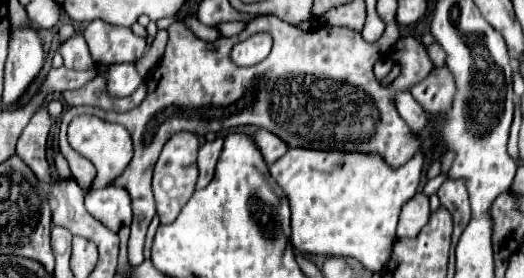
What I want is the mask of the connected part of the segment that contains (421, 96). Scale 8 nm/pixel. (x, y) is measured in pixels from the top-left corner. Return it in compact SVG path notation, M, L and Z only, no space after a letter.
M435 67L427 79L413 85L409 93L415 101L429 113L447 113L455 93L453 75L447 73L447 67Z

